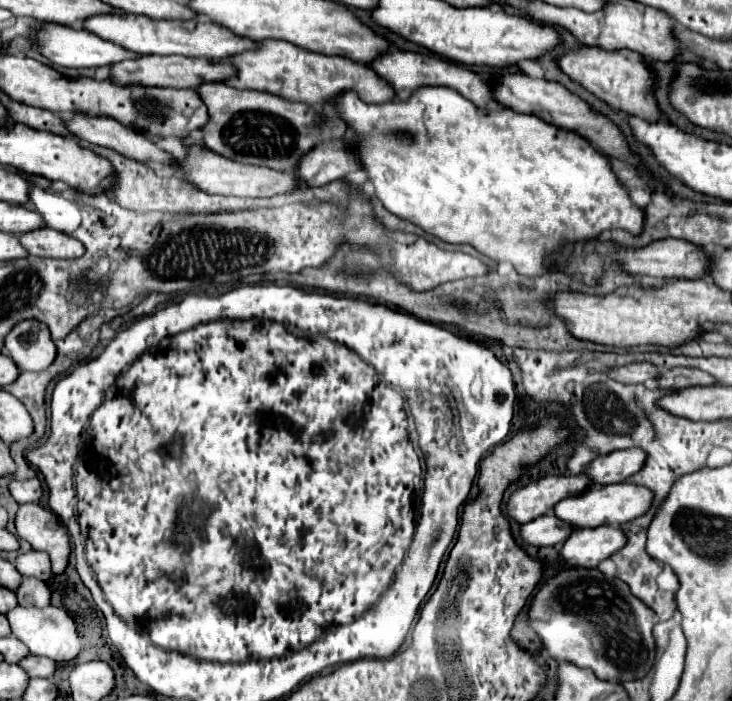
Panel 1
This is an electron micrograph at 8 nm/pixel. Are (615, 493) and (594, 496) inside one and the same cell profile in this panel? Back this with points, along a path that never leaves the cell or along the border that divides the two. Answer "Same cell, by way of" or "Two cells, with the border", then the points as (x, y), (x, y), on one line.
Same cell, by way of (608, 502)

